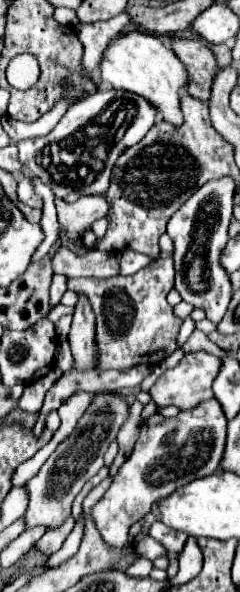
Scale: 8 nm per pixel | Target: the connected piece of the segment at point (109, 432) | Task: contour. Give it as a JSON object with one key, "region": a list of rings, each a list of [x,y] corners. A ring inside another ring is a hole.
{"region":[[[96,392],[92,404],[82,414],[76,430],[52,452],[52,456],[44,462],[40,472],[26,482],[28,490],[28,508],[24,512],[26,530],[34,526],[46,526],[48,530],[60,528],[70,516],[70,506],[82,486],[104,466],[104,454],[110,442],[116,440],[118,430],[130,418],[130,408],[126,396],[118,392]]]}

